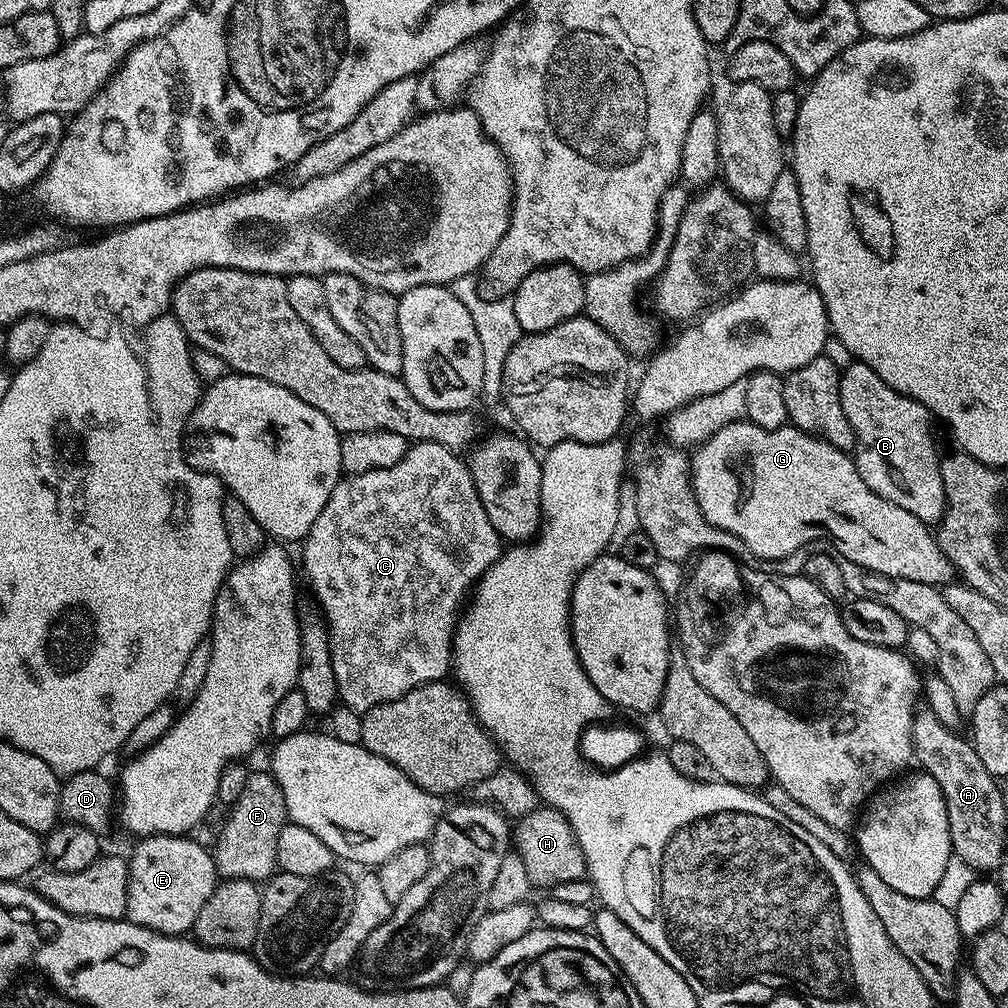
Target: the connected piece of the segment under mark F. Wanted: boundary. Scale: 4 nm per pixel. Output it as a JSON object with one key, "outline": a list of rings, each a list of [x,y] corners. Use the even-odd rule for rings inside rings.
{"outline":[[[253,771],[244,784],[242,794],[231,801],[232,813],[220,832],[214,847],[217,873],[224,880],[264,882],[277,871],[278,834],[286,823],[284,795],[271,771]]]}

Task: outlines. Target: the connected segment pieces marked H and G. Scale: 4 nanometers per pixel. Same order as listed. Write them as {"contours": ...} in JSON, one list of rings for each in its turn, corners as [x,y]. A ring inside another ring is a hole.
{"contours":[[[[537,806],[530,814],[519,817],[514,824],[514,851],[520,856],[522,866],[526,866],[526,874],[530,874],[530,882],[537,889],[548,888],[548,890],[552,890],[562,882],[585,879],[584,855],[578,846],[570,822],[557,808]]],[[[737,422],[728,424],[722,430],[718,430],[710,439],[705,440],[703,444],[699,445],[697,452],[700,453],[696,457],[693,455],[690,460],[690,483],[692,485],[692,495],[696,497],[696,501],[706,518],[706,522],[721,533],[729,532],[730,535],[737,536],[758,559],[784,560],[787,556],[794,555],[803,544],[808,544],[811,540],[818,539],[819,536],[825,536],[826,539],[832,540],[833,546],[837,548],[835,551],[849,565],[851,565],[850,563],[856,564],[852,566],[865,572],[879,572],[882,576],[889,576],[891,580],[913,580],[919,584],[947,586],[953,583],[954,569],[950,561],[946,558],[946,554],[940,548],[940,543],[937,542],[933,529],[918,518],[914,518],[914,514],[910,514],[910,510],[902,510],[902,506],[894,506],[894,502],[890,502],[886,498],[874,494],[874,490],[870,490],[870,486],[866,486],[866,482],[862,482],[862,478],[856,469],[855,459],[849,453],[830,446],[826,441],[820,440],[816,436],[808,436],[791,426],[767,432],[753,424]]]]}

